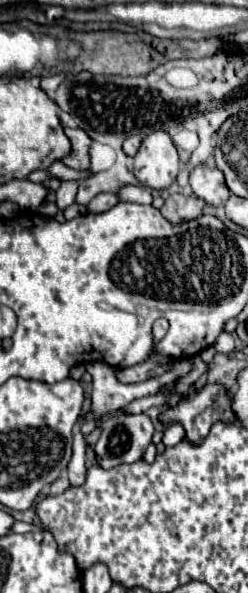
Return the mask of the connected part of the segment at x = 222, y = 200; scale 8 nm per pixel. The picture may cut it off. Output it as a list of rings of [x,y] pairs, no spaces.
[[[206,164],[194,168],[190,172],[190,186],[194,190],[194,196],[204,200],[208,206],[224,206],[230,198],[230,190],[224,182],[224,174],[214,168],[210,170]]]

